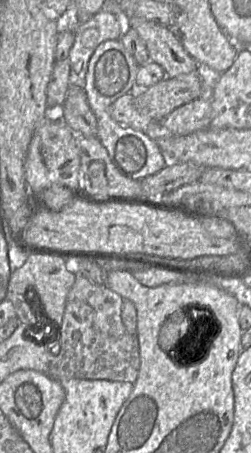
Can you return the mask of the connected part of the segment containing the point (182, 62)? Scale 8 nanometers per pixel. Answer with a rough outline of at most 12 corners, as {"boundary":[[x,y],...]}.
{"boundary":[[138,16],[129,26],[167,77],[197,73],[172,28]]}

